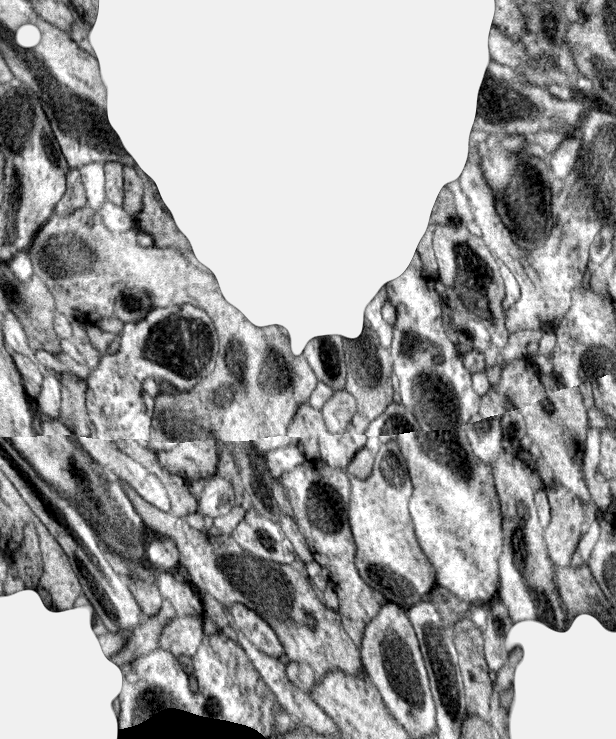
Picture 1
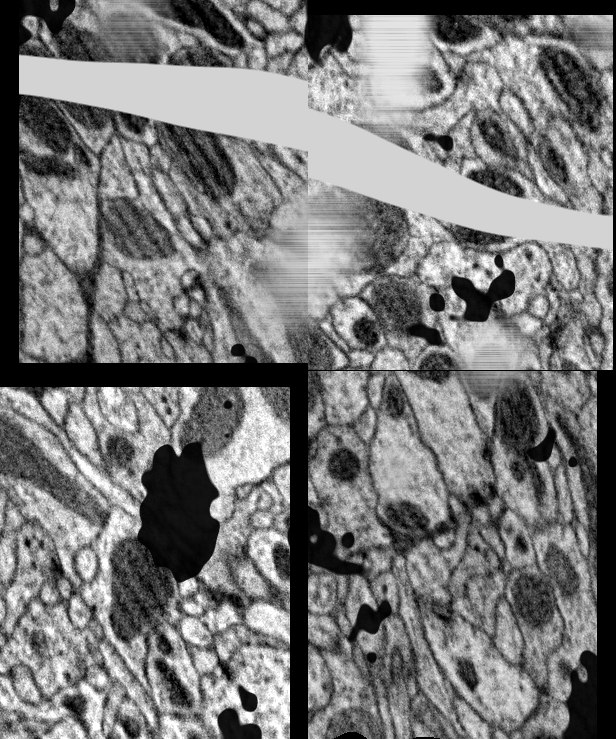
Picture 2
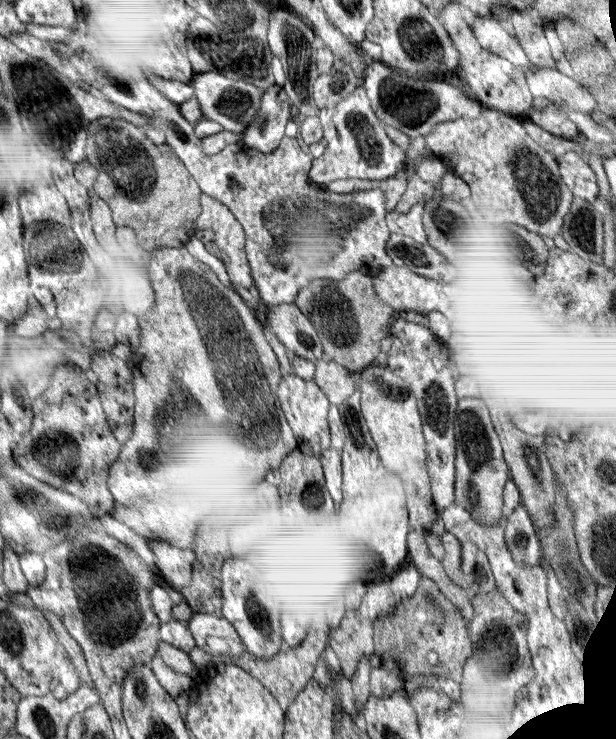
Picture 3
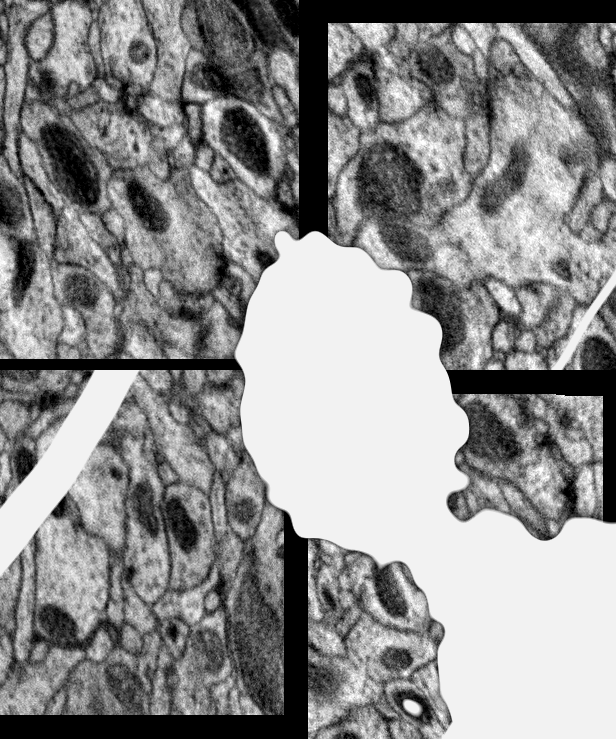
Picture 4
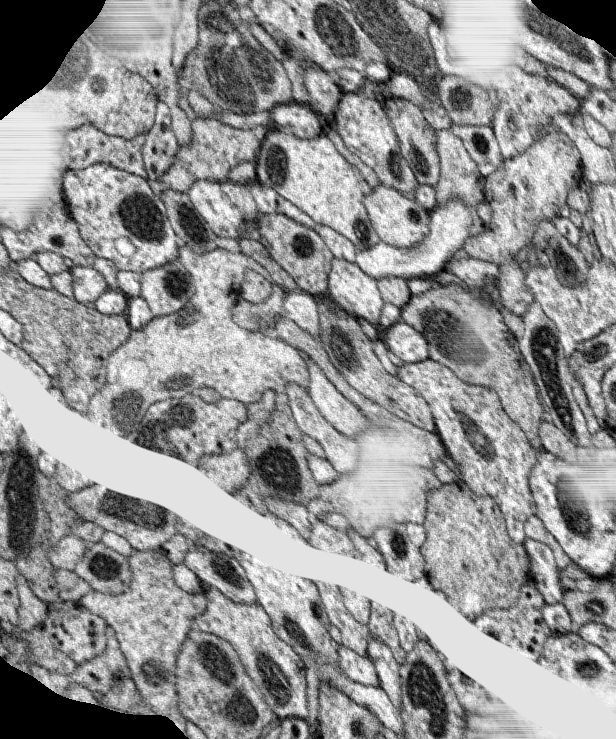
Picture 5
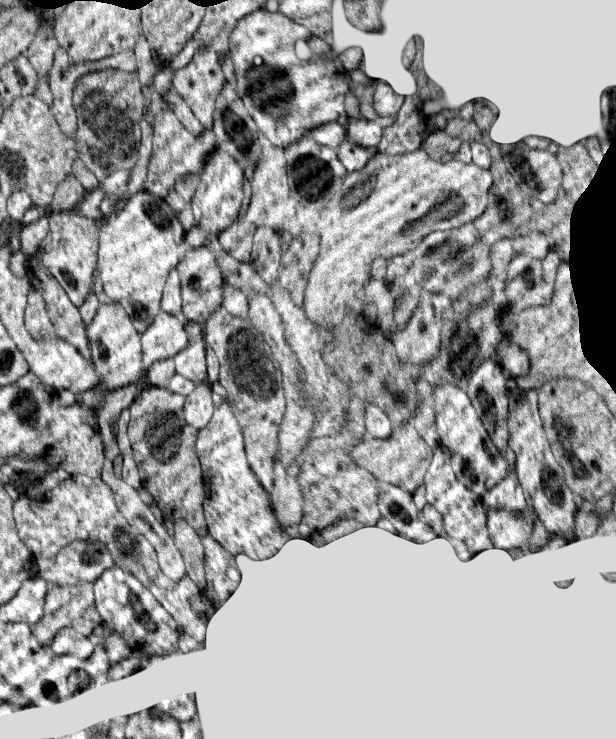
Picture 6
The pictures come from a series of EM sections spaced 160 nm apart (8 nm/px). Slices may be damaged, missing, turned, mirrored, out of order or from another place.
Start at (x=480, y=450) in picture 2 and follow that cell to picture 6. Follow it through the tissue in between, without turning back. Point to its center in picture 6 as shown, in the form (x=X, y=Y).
(x=115, y=347)

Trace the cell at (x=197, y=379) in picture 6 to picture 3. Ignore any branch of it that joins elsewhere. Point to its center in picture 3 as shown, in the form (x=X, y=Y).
(x=304, y=405)

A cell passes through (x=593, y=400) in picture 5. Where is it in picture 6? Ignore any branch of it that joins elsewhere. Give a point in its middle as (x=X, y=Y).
(x=83, y=559)

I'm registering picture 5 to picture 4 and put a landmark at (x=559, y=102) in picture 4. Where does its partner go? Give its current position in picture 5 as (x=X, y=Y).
(x=321, y=372)

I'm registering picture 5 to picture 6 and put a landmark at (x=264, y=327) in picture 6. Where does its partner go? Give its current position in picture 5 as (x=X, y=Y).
(x=301, y=324)

